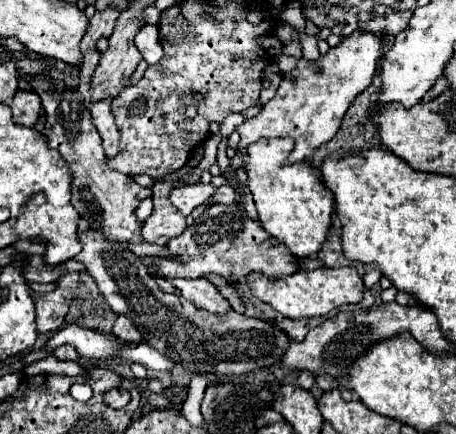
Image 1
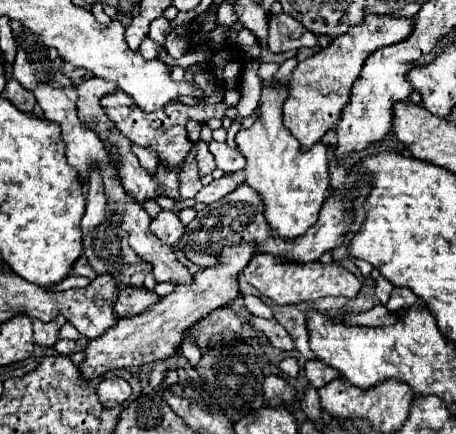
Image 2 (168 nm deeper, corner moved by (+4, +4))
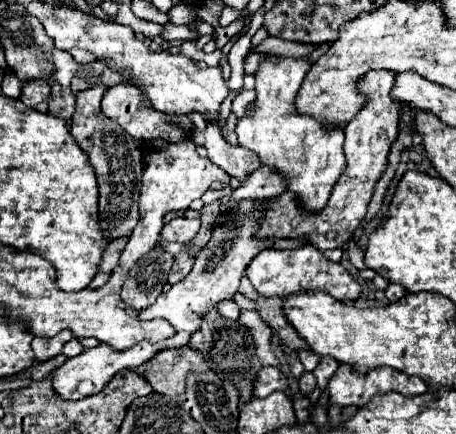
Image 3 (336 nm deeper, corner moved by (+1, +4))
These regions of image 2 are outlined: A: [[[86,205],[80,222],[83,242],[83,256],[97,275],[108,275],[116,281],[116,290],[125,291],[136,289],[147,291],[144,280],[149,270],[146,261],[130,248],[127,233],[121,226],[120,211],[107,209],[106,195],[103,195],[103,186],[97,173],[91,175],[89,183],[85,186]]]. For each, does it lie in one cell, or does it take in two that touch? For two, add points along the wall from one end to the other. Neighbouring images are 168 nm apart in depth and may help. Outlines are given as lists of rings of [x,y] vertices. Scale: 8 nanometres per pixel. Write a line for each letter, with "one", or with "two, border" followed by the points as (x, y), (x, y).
A: one

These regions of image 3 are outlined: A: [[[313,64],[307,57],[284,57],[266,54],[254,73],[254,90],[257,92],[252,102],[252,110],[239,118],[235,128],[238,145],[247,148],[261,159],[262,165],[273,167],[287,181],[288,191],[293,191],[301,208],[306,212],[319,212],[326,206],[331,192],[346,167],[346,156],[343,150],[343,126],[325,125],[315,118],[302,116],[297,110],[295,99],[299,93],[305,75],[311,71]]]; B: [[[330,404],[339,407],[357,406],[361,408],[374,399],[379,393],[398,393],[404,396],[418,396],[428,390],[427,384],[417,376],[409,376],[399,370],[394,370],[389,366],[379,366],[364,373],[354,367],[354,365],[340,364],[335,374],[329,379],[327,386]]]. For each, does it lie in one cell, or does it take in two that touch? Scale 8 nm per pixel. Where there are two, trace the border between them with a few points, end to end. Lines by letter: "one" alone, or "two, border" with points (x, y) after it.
A: one
B: one

